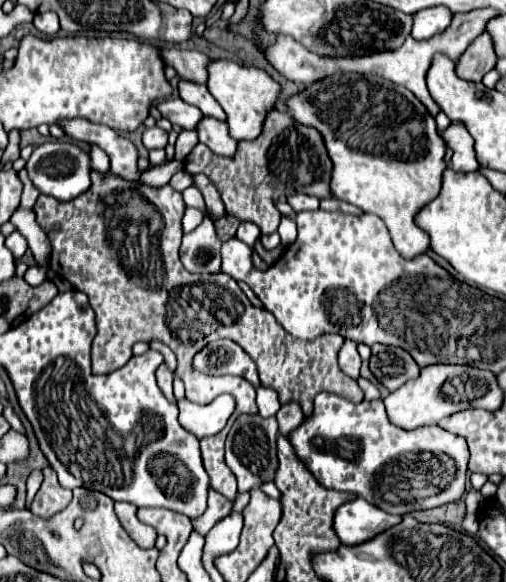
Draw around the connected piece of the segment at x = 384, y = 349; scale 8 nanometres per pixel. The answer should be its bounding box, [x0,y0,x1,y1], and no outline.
[370,345,420,393]

